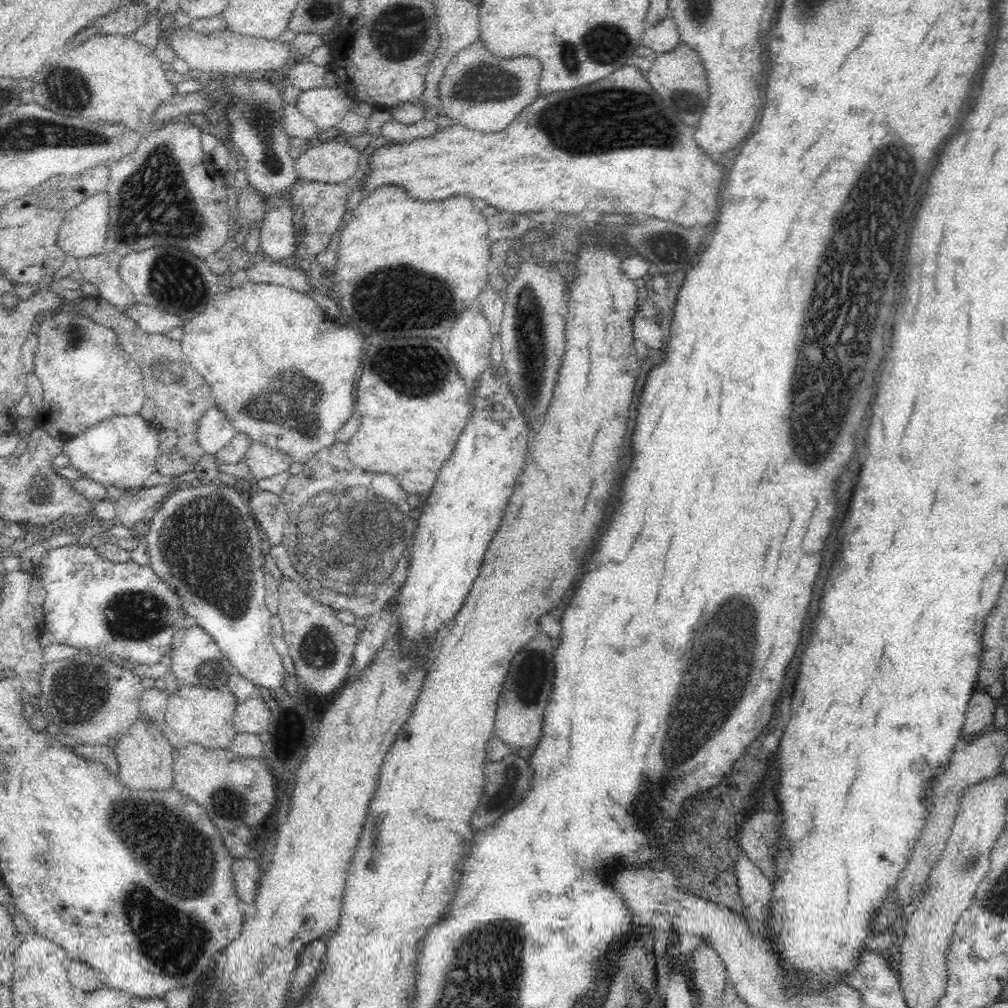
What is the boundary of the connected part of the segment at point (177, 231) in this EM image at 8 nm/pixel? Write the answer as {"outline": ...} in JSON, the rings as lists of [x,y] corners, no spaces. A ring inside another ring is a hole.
{"outline":[[[170,121],[163,126],[154,126],[138,145],[138,150],[118,164],[109,168],[107,195],[110,196],[110,222],[108,222],[107,239],[102,254],[78,259],[77,280],[92,282],[98,289],[98,296],[110,302],[113,308],[128,308],[136,302],[132,291],[125,285],[119,275],[119,262],[128,253],[140,252],[152,246],[172,247],[186,250],[194,256],[206,258],[216,254],[230,232],[230,207],[224,173],[215,169],[213,162],[202,153],[200,148],[201,131],[182,122]]]}

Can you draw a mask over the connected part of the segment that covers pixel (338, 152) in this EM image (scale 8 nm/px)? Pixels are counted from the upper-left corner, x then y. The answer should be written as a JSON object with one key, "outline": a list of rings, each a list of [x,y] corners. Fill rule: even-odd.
{"outline":[[[327,136],[313,147],[302,156],[295,156],[298,178],[332,184],[359,175],[360,154],[345,144],[345,138]]]}

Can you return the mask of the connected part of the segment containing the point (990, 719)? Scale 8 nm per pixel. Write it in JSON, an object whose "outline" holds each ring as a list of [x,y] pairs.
{"outline":[[[975,691],[966,711],[961,738],[964,738],[964,736],[967,739],[970,736],[978,737],[989,729],[993,729],[995,709],[994,701],[988,695]]]}

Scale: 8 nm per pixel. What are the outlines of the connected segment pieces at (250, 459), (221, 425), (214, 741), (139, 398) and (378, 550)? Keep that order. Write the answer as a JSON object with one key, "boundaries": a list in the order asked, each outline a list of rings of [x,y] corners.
{"boundaries":[[[[252,443],[243,461],[250,470],[248,480],[256,483],[263,478],[272,478],[280,472],[288,471],[292,457],[270,449],[266,445]]],[[[210,407],[195,426],[196,444],[205,454],[215,455],[234,436],[232,423],[220,413],[218,407]]],[[[180,684],[168,699],[160,724],[162,735],[173,749],[183,749],[192,743],[202,745],[204,749],[227,749],[236,733],[232,726],[236,707],[236,697],[225,688],[208,689]]],[[[76,311],[62,312],[56,316],[49,314],[39,318],[37,333],[39,345],[34,355],[33,372],[40,378],[44,388],[45,408],[40,412],[38,424],[50,436],[66,440],[75,437],[87,428],[102,422],[110,416],[138,416],[144,404],[142,374],[139,364],[120,346],[114,328],[86,318]]],[[[338,441],[336,444],[321,450],[316,456],[312,457],[303,466],[302,471],[298,475],[290,476],[285,486],[286,488],[281,496],[281,500],[287,512],[287,526],[285,528],[289,536],[286,540],[287,552],[294,570],[300,573],[304,580],[309,582],[311,597],[315,601],[328,605],[335,611],[349,610],[358,619],[366,618],[370,614],[376,615],[380,613],[404,583],[411,558],[413,534],[417,528],[417,524],[414,522],[404,522],[404,520],[410,520],[410,510],[412,508],[406,504],[408,494],[400,487],[398,480],[394,476],[390,476],[390,473],[378,474],[372,471],[364,471],[359,466],[354,465],[347,455],[346,444]]]]}

